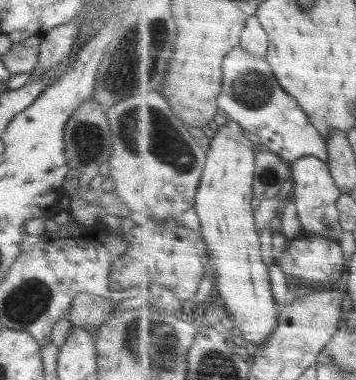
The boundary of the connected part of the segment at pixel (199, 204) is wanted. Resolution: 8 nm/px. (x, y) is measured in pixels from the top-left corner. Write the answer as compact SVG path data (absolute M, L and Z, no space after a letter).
M228 120L225 126L220 127L211 140L208 150L208 164L200 190L196 196L196 212L201 220L205 240L207 240L209 256L215 264L215 274L218 278L217 288L223 298L224 305L231 313L233 327L241 330L240 343L252 342L259 350L280 325L280 316L283 308L276 301L272 283L271 269L263 262L263 246L261 235L257 232L256 210L253 208L253 198L256 198L256 166L260 149L251 139L245 136L244 126L235 120Z

